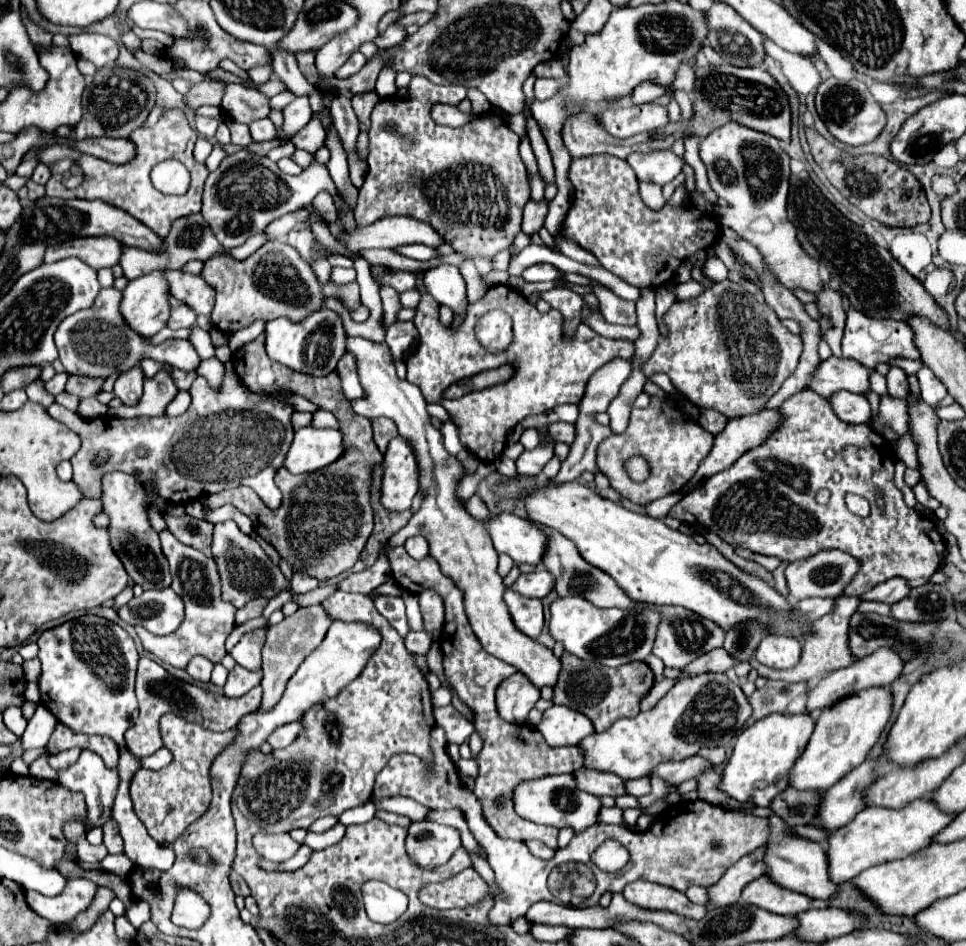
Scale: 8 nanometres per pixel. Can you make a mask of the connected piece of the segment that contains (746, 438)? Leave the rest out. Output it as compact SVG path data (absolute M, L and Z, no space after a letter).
M764 410L764 412L758 412L758 414L752 414L752 416L742 416L742 418L732 418L728 420L726 428L714 436L714 446L712 450L708 452L708 456L700 462L700 468L696 472L696 476L688 482L690 486L696 486L700 482L704 482L706 478L710 478L712 474L716 472L722 472L724 468L732 466L746 450L750 450L752 446L758 446L760 442L764 442L768 438L768 434L772 434L772 430L776 430L778 426L778 410Z

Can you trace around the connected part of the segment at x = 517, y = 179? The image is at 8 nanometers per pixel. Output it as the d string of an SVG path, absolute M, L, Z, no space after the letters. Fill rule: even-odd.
M412 76L410 80L410 86L406 88L404 94L398 94L398 96L392 96L392 98L382 98L374 110L372 110L372 128L368 132L368 138L374 138L372 140L372 162L368 164L368 176L366 176L366 182L360 190L360 196L358 196L358 206L356 206L356 224L360 226L366 226L366 224L372 224L376 222L380 216L422 216L422 220L432 220L432 222L452 222L452 228L468 228L468 240L472 242L484 242L484 248L486 252L500 252L500 250L506 250L514 238L520 234L520 224L522 224L522 210L526 206L526 202L530 200L530 186L528 186L528 180L526 180L526 168L520 160L520 154L518 154L518 142L520 142L520 136L514 134L508 124L496 116L496 114L480 114L478 118L474 118L470 124L462 126L462 128L450 128L450 126L440 126L432 120L430 116L430 110L434 104L450 104L450 106L458 106L462 100L466 98L466 92L462 86L438 86L438 84L432 84L428 82L428 78L420 78L420 76ZM386 124L394 124L396 130L398 130L398 136L396 134L388 134L384 130ZM406 138L412 142L412 146L406 146Z

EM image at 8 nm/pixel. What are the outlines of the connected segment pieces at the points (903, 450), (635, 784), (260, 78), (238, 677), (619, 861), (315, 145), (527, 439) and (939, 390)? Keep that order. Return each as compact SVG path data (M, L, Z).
M906 434L898 439L896 453L906 467L918 470L918 456L916 454L916 445L914 444L914 438L912 438L912 436Z
M650 778L628 780L626 788L628 788L628 794L632 794L632 796L646 796L646 794L650 794Z
M270 56L268 66L258 66L258 68L248 70L248 76L250 76L256 84L264 84L264 82L268 82L268 80L272 78L272 74L274 74L274 70L272 70L272 56Z
M236 666L224 684L224 696L228 698L238 698L244 696L248 690L260 684L260 670L258 672L248 672L242 666Z
M614 840L602 842L602 846L592 854L592 862L604 870L604 872L614 872L620 870L628 862L628 850L622 848L622 844L616 844Z
M312 118L290 141L296 148L302 148L302 150L306 150L306 152L310 152L314 156L316 150L326 144L326 132L322 130L320 120Z
M526 428L522 438L520 438L520 444L528 450L528 448L536 448L538 446L538 432L534 428Z
M922 366L916 376L918 376L918 382L920 382L920 396L930 406L936 406L948 394L946 388L944 388L944 384L926 366Z

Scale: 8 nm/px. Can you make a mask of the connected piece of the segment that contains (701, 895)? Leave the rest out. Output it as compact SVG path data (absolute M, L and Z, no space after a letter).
M690 886L690 888L686 890L686 896L688 896L692 902L704 904L706 908L710 906L710 902L708 902L708 888L696 888L696 886Z

